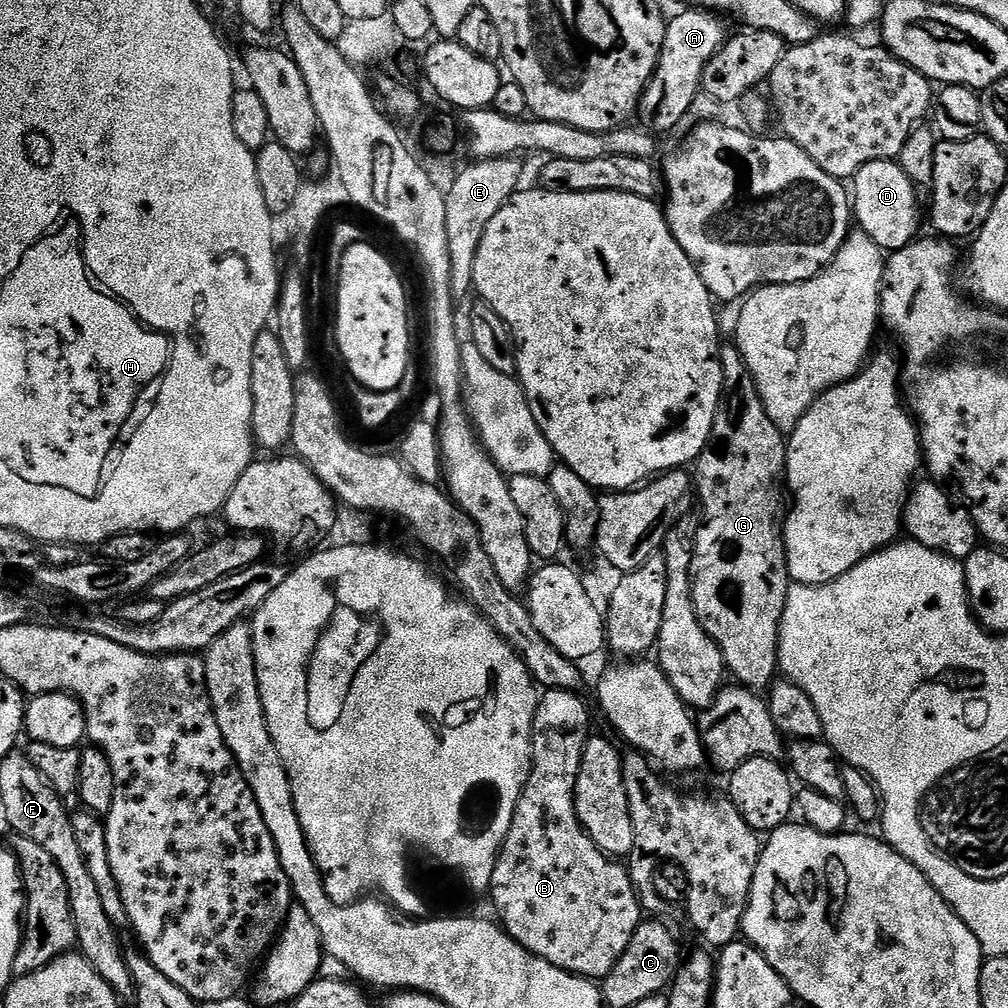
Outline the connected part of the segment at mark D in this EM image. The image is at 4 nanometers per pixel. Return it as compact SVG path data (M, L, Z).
M896 160L866 162L850 184L850 203L859 231L870 234L885 253L902 250L917 239L920 228L920 204L916 201L917 185L900 169Z

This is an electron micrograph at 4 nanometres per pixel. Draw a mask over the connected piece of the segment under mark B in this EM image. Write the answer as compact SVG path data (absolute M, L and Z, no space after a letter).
M561 688L547 689L541 695L540 705L536 707L534 714L534 726L532 727L532 772L528 776L526 786L520 796L515 797L516 809L513 807L510 812L510 819L507 821L506 829L508 833L504 836L504 845L500 848L500 856L495 857L492 866L492 887L490 897L492 904L500 911L499 923L509 936L521 944L528 952L533 952L536 956L541 956L546 962L558 966L567 972L573 972L575 976L586 976L593 982L603 981L605 976L614 970L618 958L626 954L626 946L630 946L630 938L634 938L634 930L642 922L640 916L640 900L638 889L633 886L632 879L627 867L623 863L617 862L608 853L603 852L588 836L586 829L580 824L580 819L576 813L576 779L580 773L580 763L584 757L584 747L588 745L590 731L588 732L588 708L584 705L584 700L580 697L579 691L567 692Z

